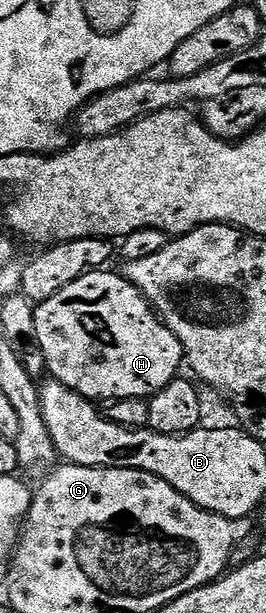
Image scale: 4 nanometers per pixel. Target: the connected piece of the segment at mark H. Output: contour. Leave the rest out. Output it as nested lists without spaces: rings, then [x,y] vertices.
[[[97,271],[74,279],[70,287],[62,287],[46,303],[35,306],[38,343],[46,355],[48,373],[93,403],[111,403],[122,399],[151,399],[162,387],[175,381],[185,364],[182,343],[160,320],[155,309],[119,272]]]

